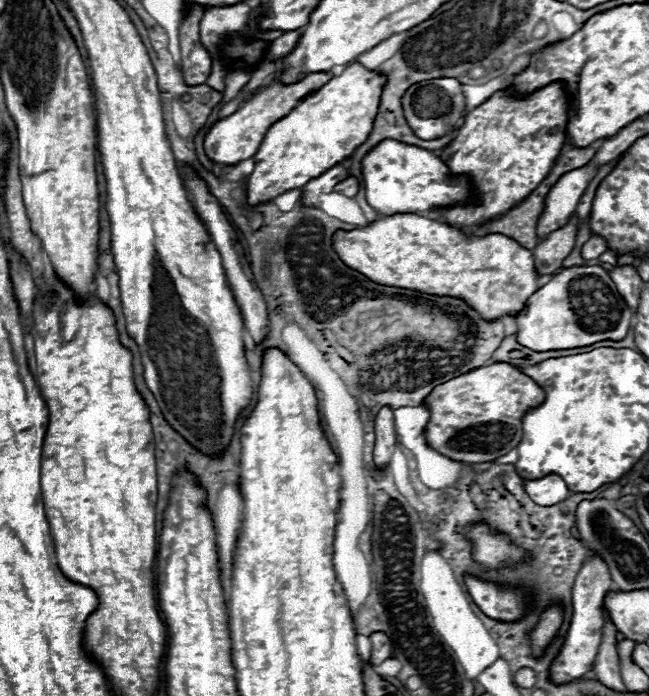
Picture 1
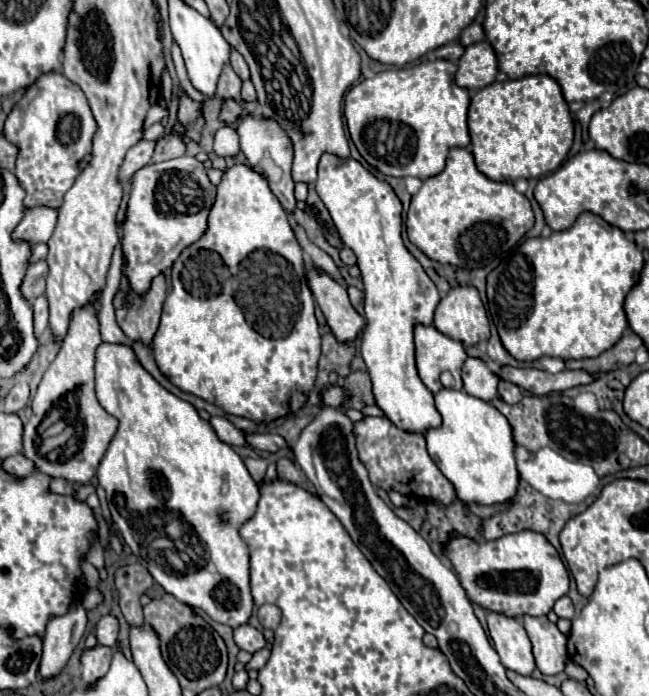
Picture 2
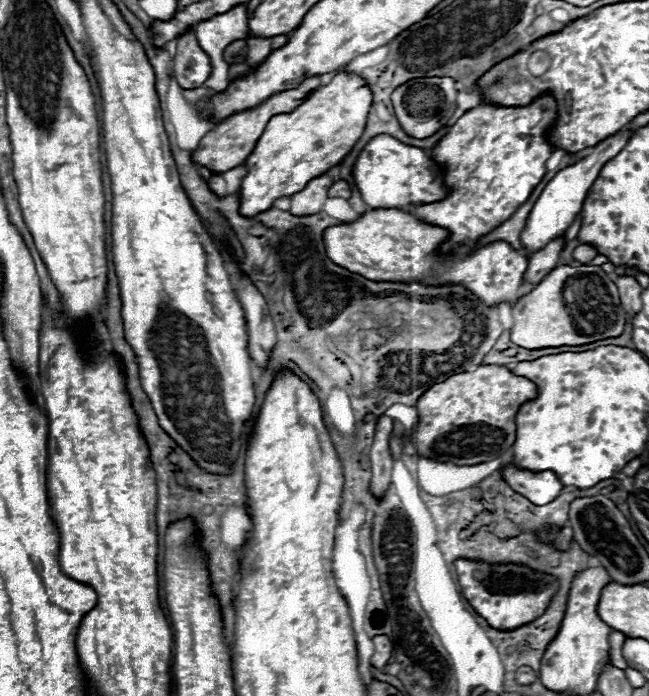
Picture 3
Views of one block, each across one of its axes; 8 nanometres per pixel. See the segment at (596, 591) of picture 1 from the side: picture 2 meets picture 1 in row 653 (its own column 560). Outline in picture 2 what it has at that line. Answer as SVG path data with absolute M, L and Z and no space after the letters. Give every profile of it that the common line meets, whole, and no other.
M516 532L484 544L452 536L446 546L446 556L454 564L468 598L486 610L496 610L514 618L522 614L546 616L554 602L568 594L568 572L556 548L538 532Z

